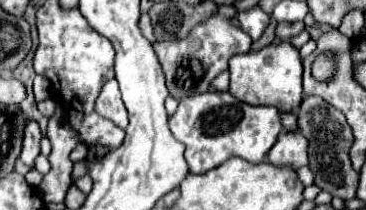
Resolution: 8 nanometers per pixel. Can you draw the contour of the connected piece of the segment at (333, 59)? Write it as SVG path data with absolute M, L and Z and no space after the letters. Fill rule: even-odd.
M331 50L319 54L313 62L313 78L317 78L319 82L331 80L337 72L337 54L333 54Z

